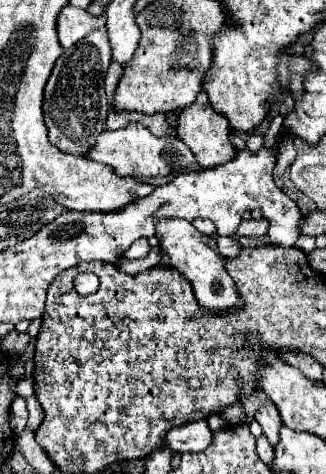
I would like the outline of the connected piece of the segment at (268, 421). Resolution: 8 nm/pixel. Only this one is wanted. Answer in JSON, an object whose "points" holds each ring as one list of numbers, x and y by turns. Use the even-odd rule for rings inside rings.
{"points":[[264,402,262,406,260,406,260,410,256,412,256,416,254,416,258,422,260,422,260,426,262,426,262,430,264,430,264,434,268,436,268,440,270,440,270,444,274,446,276,444,276,440,278,440,278,432,280,432,280,416,278,416,278,412,276,412,276,406,272,404,272,402]]}

